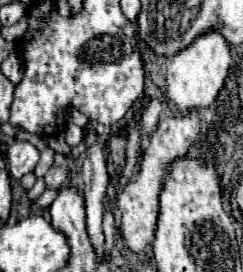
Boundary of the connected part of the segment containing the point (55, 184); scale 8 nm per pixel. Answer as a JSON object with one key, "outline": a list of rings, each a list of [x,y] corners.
{"outline":[[[56,153],[52,169],[44,175],[44,183],[46,183],[48,189],[50,187],[52,189],[62,189],[68,183],[68,163],[66,163],[66,159],[62,155]]]}

